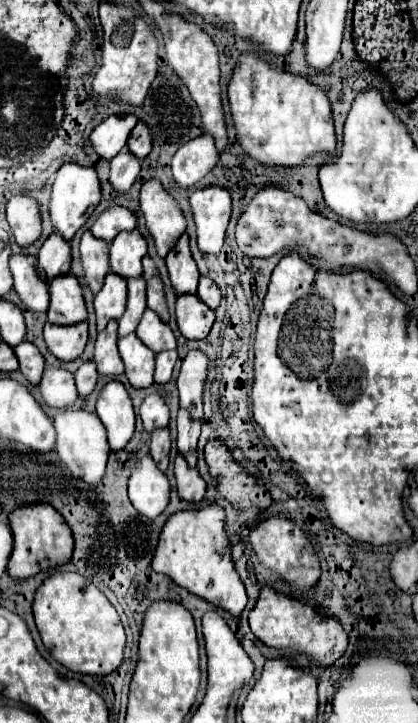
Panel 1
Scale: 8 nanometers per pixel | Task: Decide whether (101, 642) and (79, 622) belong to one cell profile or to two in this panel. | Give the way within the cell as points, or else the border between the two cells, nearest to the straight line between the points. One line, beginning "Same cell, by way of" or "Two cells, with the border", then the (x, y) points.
Same cell, by way of (89, 633)

